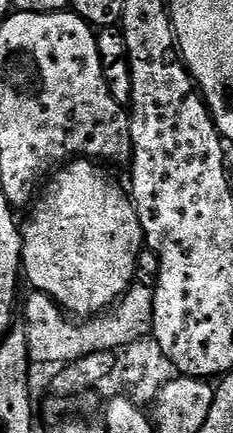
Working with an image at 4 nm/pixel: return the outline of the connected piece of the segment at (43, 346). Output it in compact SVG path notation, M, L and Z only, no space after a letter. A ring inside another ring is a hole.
M133 282L115 306L87 321L73 321L64 308L59 307L46 293L29 290L27 294L28 300L22 303L23 326L26 329L28 358L33 364L65 365L99 351L116 353L121 347L138 341L152 330L154 290L141 283Z

